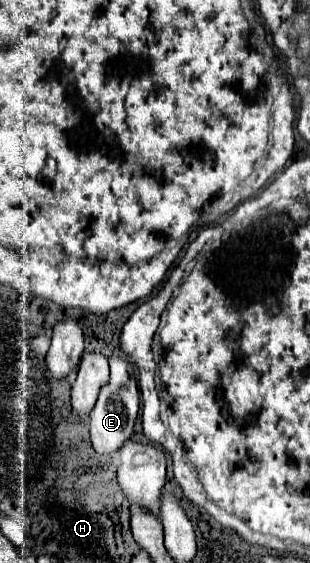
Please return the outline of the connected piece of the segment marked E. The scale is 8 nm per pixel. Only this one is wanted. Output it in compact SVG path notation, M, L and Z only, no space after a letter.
M109 357L109 367L111 367L111 375L109 381L101 387L99 391L99 399L91 411L91 419L89 419L89 433L91 433L91 443L95 447L97 453L107 455L107 453L115 453L133 433L133 425L137 419L137 411L139 411L139 387L137 387L137 379L133 375L133 363L127 361L125 357Z

